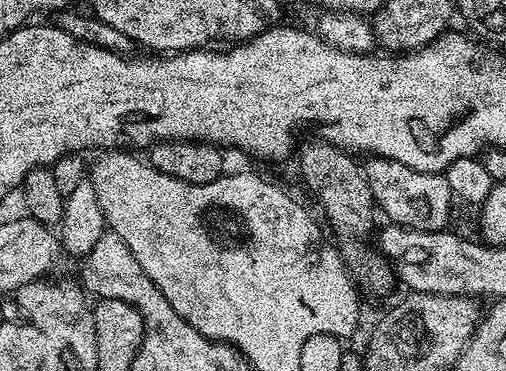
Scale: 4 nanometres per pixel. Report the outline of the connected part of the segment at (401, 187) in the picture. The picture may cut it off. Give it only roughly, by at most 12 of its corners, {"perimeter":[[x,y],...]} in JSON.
{"perimeter":[[372,156],[363,169],[376,209],[423,232],[450,225],[444,173]]}

